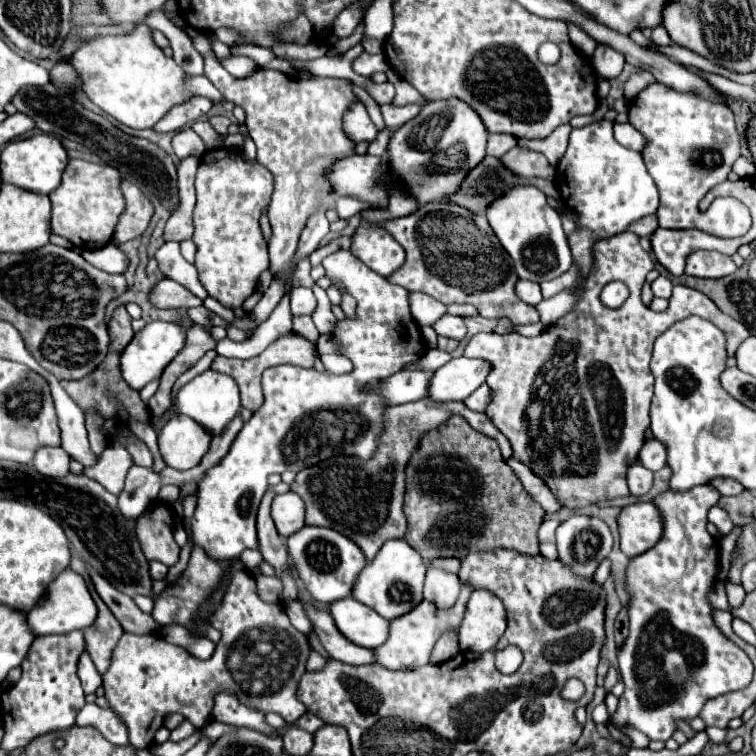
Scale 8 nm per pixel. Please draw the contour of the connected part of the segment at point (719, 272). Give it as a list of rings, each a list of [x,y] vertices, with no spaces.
[[[700,250],[700,252],[692,252],[692,256],[688,256],[684,272],[688,276],[698,276],[698,278],[722,278],[722,276],[736,272],[736,268],[738,266],[732,262],[730,256]]]

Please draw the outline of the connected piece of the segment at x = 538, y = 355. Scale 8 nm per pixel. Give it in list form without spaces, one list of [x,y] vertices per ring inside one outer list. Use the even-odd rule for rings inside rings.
[[[622,232],[608,240],[598,240],[594,248],[596,268],[584,280],[576,294],[576,304],[566,312],[556,324],[548,326],[536,338],[522,338],[520,334],[496,334],[480,332],[474,334],[464,350],[468,358],[482,358],[492,362],[492,372],[488,372],[488,386],[494,390],[494,400],[486,408],[492,424],[510,440],[512,456],[522,464],[532,468],[536,476],[548,484],[550,492],[558,498],[564,508],[584,508],[596,502],[614,500],[620,496],[630,496],[626,486],[626,472],[632,460],[638,460],[638,452],[644,446],[644,432],[650,428],[650,398],[654,376],[650,372],[650,356],[654,340],[666,332],[674,322],[688,316],[700,316],[716,324],[726,336],[726,350],[732,358],[736,348],[750,336],[742,322],[736,322],[728,314],[718,310],[718,306],[702,292],[688,286],[674,286],[670,304],[664,312],[652,312],[640,300],[640,288],[644,284],[646,272],[650,272],[655,262],[651,254],[642,250],[638,236],[632,232]],[[620,280],[628,286],[630,296],[620,308],[608,308],[600,300],[602,286]]]

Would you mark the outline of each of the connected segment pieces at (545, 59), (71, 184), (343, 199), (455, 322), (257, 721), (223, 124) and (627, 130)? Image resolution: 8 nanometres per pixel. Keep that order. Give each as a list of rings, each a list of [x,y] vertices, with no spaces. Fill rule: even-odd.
[[[546,42],[538,48],[538,56],[542,64],[556,64],[556,60],[560,58],[560,48],[552,42]]]
[[[70,160],[60,188],[50,192],[52,202],[52,232],[68,238],[74,246],[86,250],[102,248],[110,242],[116,220],[124,210],[124,196],[120,192],[120,174],[108,164],[92,164],[86,160]]]
[[[340,196],[336,200],[336,212],[340,218],[350,218],[362,210],[368,210],[370,206],[378,206],[378,204],[368,204],[368,202],[362,202],[362,200],[354,200],[352,196]]]
[[[444,314],[438,322],[432,324],[432,328],[434,328],[436,334],[440,334],[440,336],[456,338],[456,340],[462,340],[464,334],[466,334],[466,326],[464,326],[462,318],[460,318],[460,316],[450,316],[450,314]]]
[[[218,694],[214,698],[214,718],[220,722],[236,724],[236,726],[248,726],[248,728],[254,728],[254,730],[260,730],[266,734],[270,734],[274,730],[274,728],[266,726],[262,712],[246,708],[230,694]]]
[[[210,116],[208,118],[210,126],[218,132],[218,134],[228,134],[228,126],[230,126],[230,120],[226,116]]]
[[[614,124],[614,136],[622,146],[630,150],[640,152],[644,148],[644,136],[632,124]]]

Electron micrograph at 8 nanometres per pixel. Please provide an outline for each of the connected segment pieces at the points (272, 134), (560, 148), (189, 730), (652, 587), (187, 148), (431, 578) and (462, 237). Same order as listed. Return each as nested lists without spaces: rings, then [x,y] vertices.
[[[198,34],[192,38],[196,50],[204,56],[206,78],[222,92],[222,96],[246,112],[246,126],[256,144],[256,156],[274,176],[274,194],[268,206],[272,224],[270,268],[276,272],[288,270],[290,258],[296,250],[300,232],[316,210],[324,208],[324,200],[332,194],[328,172],[340,158],[354,156],[354,140],[348,140],[342,130],[342,116],[358,100],[350,80],[342,78],[294,78],[280,70],[256,70],[248,78],[230,76],[216,54],[212,52],[210,38]]]
[[[564,124],[556,128],[552,134],[545,139],[518,139],[518,145],[530,150],[542,152],[548,158],[552,166],[556,167],[564,155],[572,127]]]
[[[186,720],[186,722],[182,722],[178,728],[174,728],[174,730],[170,733],[170,740],[172,742],[180,742],[180,740],[184,740],[190,736],[190,734],[194,734],[196,732],[196,728]]]
[[[704,484],[686,492],[666,490],[652,500],[664,518],[664,532],[656,546],[640,556],[634,556],[626,566],[630,628],[626,640],[618,646],[618,668],[624,682],[624,694],[620,696],[616,712],[606,722],[624,736],[630,726],[646,734],[650,740],[666,742],[678,730],[678,722],[700,716],[700,710],[710,698],[732,690],[742,690],[752,680],[750,658],[716,628],[714,606],[708,600],[712,586],[718,582],[720,560],[718,540],[706,530],[706,514],[718,498],[718,490]]]
[[[184,128],[172,136],[172,148],[174,148],[174,154],[178,158],[186,158],[192,152],[202,154],[204,152],[204,140],[192,128]]]
[[[438,568],[426,572],[424,582],[424,600],[436,604],[440,610],[448,610],[460,596],[460,580],[456,574],[448,574]]]
[[[448,202],[426,204],[408,216],[382,224],[406,250],[404,266],[388,280],[406,290],[424,292],[442,304],[474,304],[484,318],[508,318],[514,324],[538,322],[534,306],[542,300],[540,286],[530,280],[518,280],[508,260],[502,260],[508,254],[496,240],[484,214],[474,214],[456,204],[452,210],[450,206]]]

